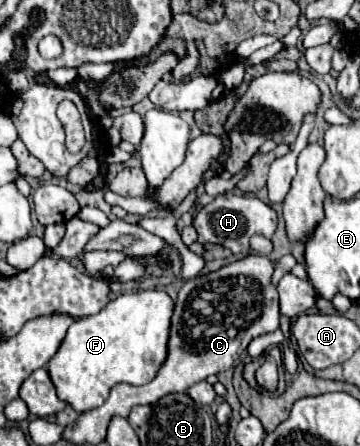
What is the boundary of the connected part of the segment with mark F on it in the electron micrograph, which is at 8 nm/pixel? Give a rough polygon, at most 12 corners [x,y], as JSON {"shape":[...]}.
{"shape":[[121,294],[75,320],[47,370],[75,412],[141,386],[167,356],[173,300]]}

